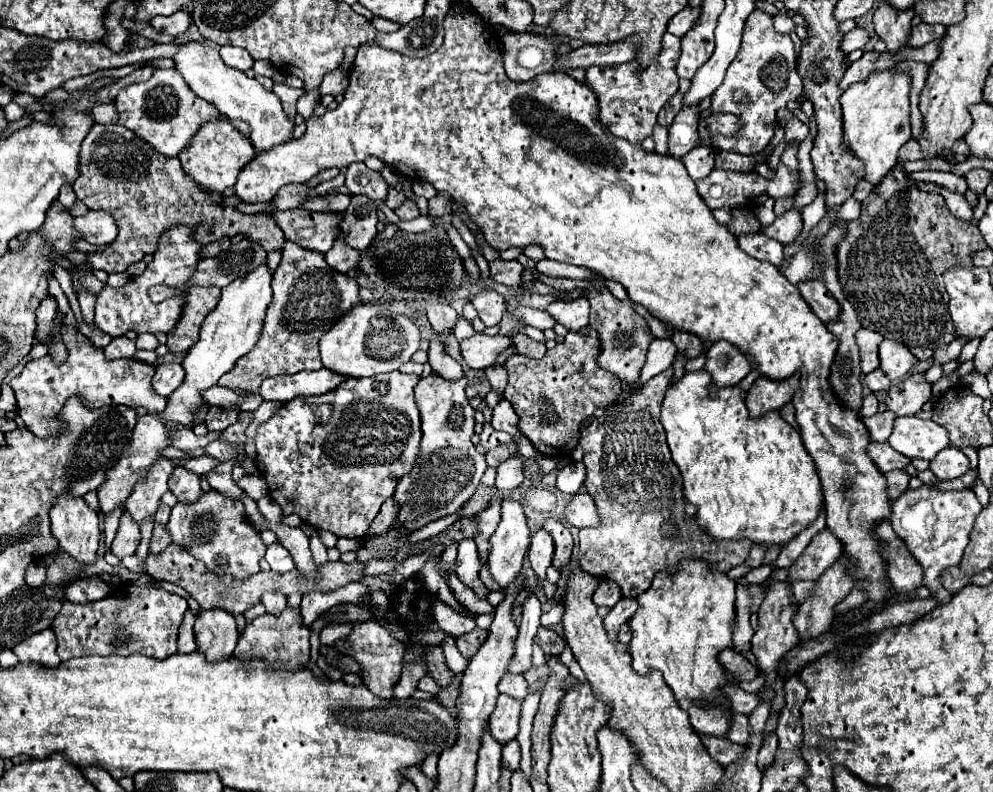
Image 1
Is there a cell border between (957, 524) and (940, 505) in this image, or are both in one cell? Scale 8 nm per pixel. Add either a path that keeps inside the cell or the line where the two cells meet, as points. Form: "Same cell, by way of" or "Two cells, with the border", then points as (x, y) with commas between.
Same cell, by way of (944, 519)

